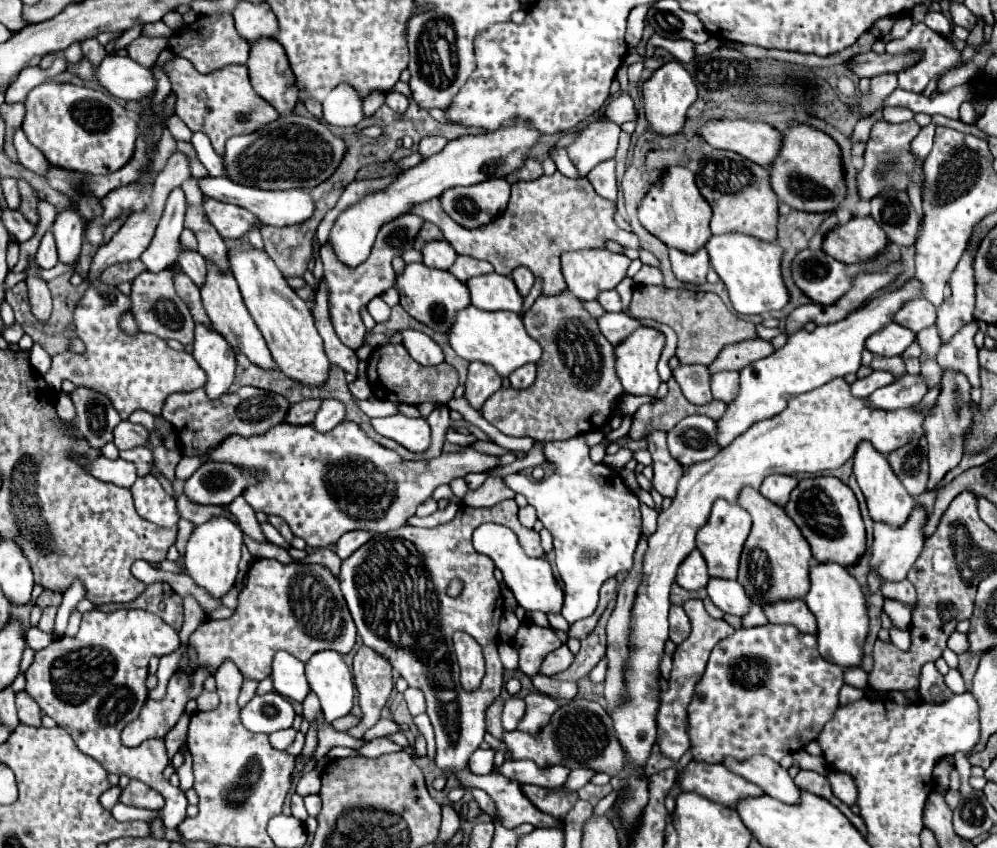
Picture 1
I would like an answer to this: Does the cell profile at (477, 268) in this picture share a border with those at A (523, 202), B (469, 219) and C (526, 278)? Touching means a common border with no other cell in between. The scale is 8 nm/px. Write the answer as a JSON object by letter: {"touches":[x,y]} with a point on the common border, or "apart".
{"A":{"touches":[479,259]},"B":"apart","C":"apart"}

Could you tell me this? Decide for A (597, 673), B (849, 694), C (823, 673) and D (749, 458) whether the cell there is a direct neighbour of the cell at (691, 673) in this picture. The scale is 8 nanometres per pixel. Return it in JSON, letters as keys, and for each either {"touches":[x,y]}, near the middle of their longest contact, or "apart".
{"A":"apart","B":"apart","C":{"touches":[695,685]},"D":{"touches":[655,715]}}

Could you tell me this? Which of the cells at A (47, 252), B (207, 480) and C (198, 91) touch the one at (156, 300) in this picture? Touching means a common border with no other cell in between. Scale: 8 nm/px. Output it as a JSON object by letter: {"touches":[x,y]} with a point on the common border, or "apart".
{"A":"apart","B":"apart","C":"apart"}

